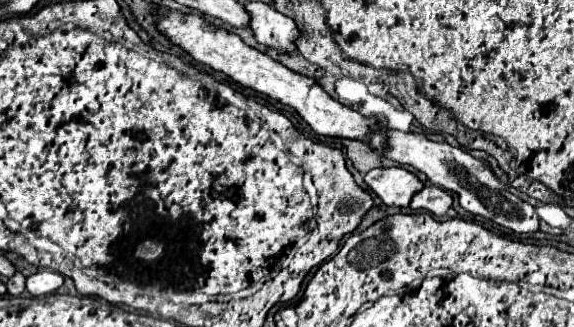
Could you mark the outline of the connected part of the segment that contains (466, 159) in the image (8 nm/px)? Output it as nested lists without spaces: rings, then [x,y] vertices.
[[[379,128],[371,134],[371,144],[377,152],[383,152],[385,158],[391,158],[399,164],[411,164],[419,172],[423,172],[431,184],[455,192],[459,196],[461,206],[477,216],[489,218],[497,222],[499,226],[505,226],[517,234],[535,234],[539,230],[539,214],[537,210],[521,200],[519,196],[511,194],[499,178],[493,174],[489,166],[485,166],[481,160],[473,158],[469,152],[455,148],[447,142],[431,142],[423,134],[413,132],[399,132],[391,128]]]

